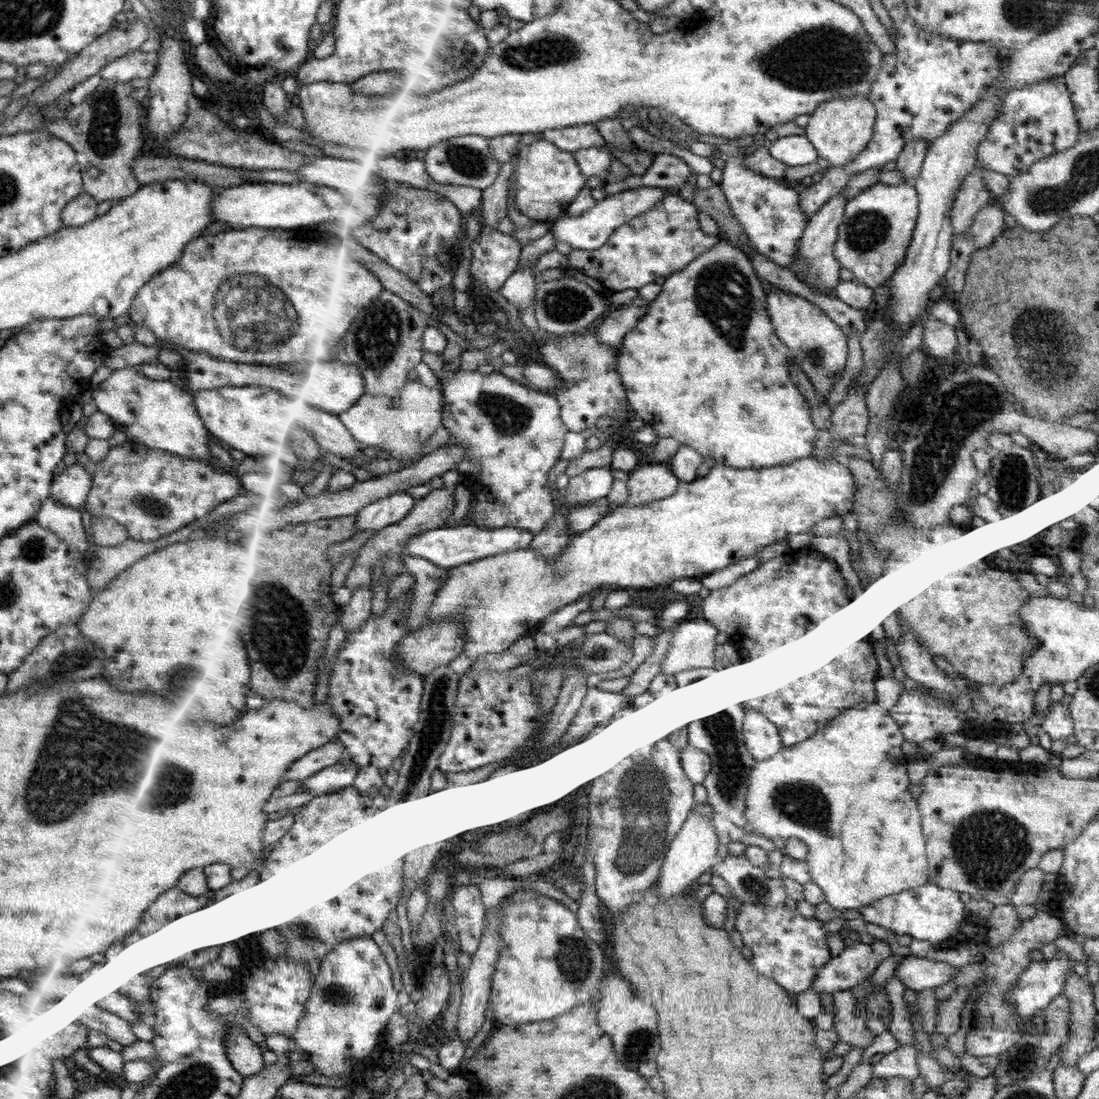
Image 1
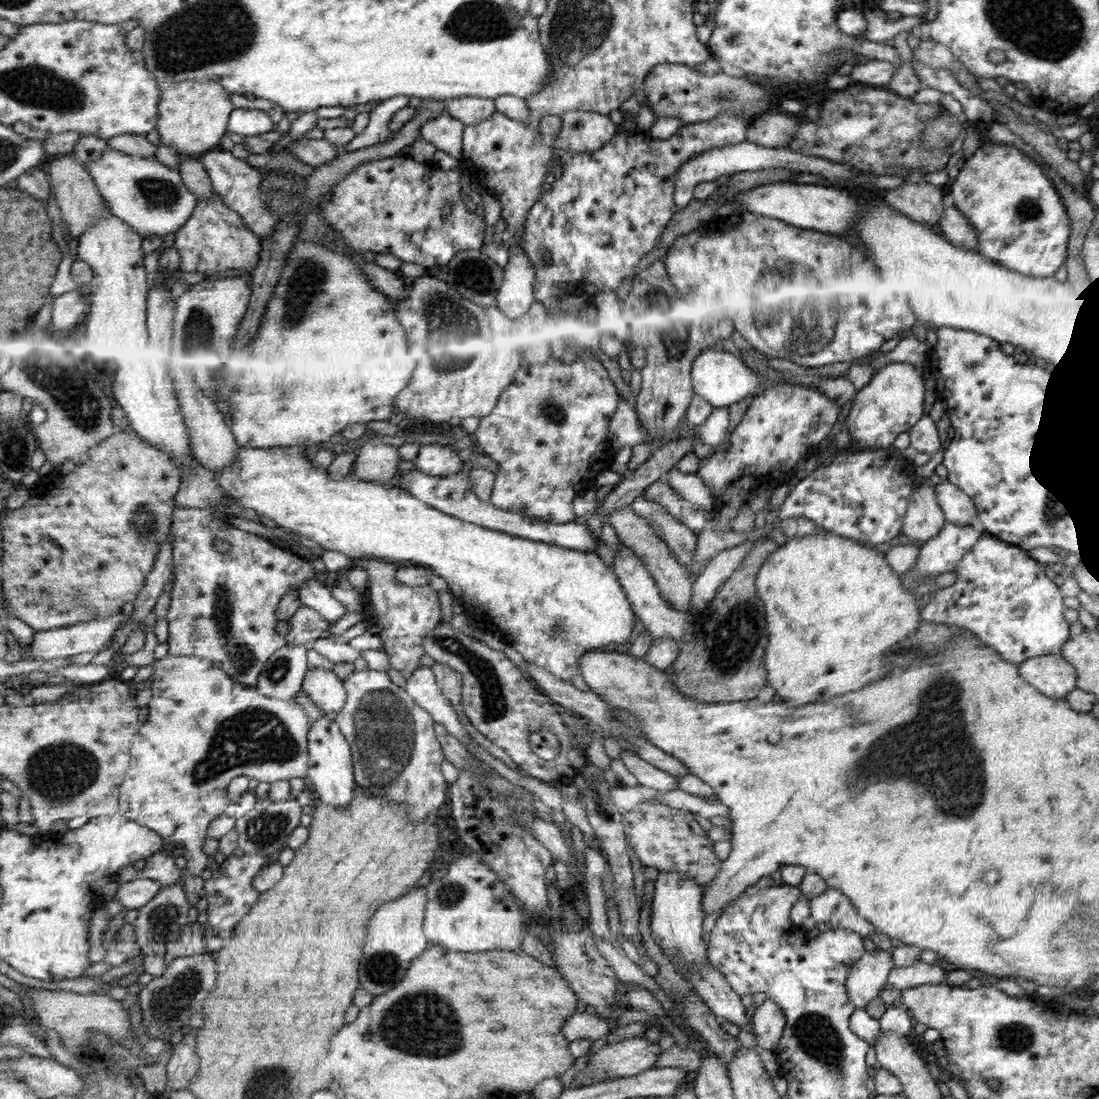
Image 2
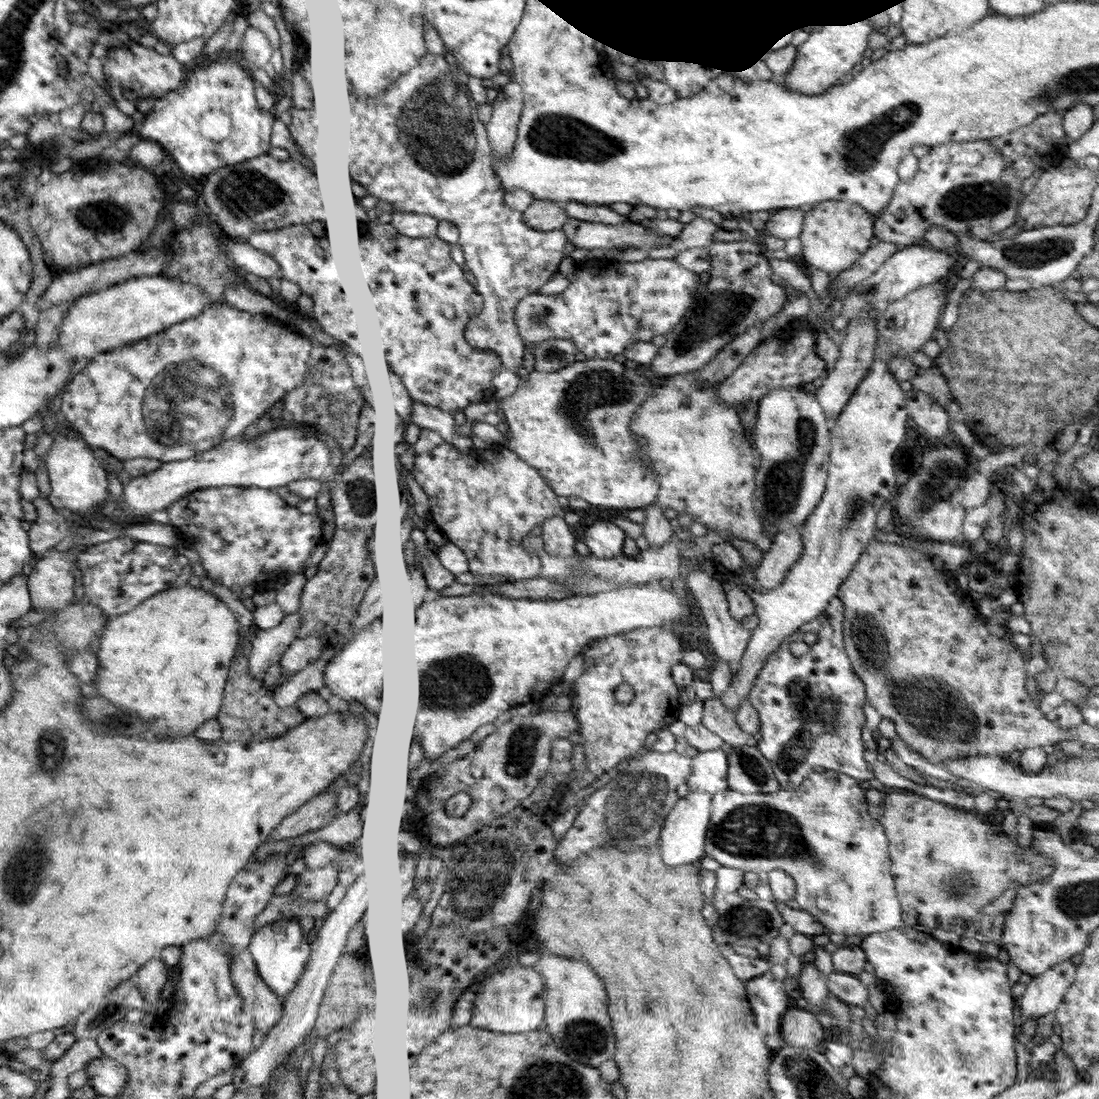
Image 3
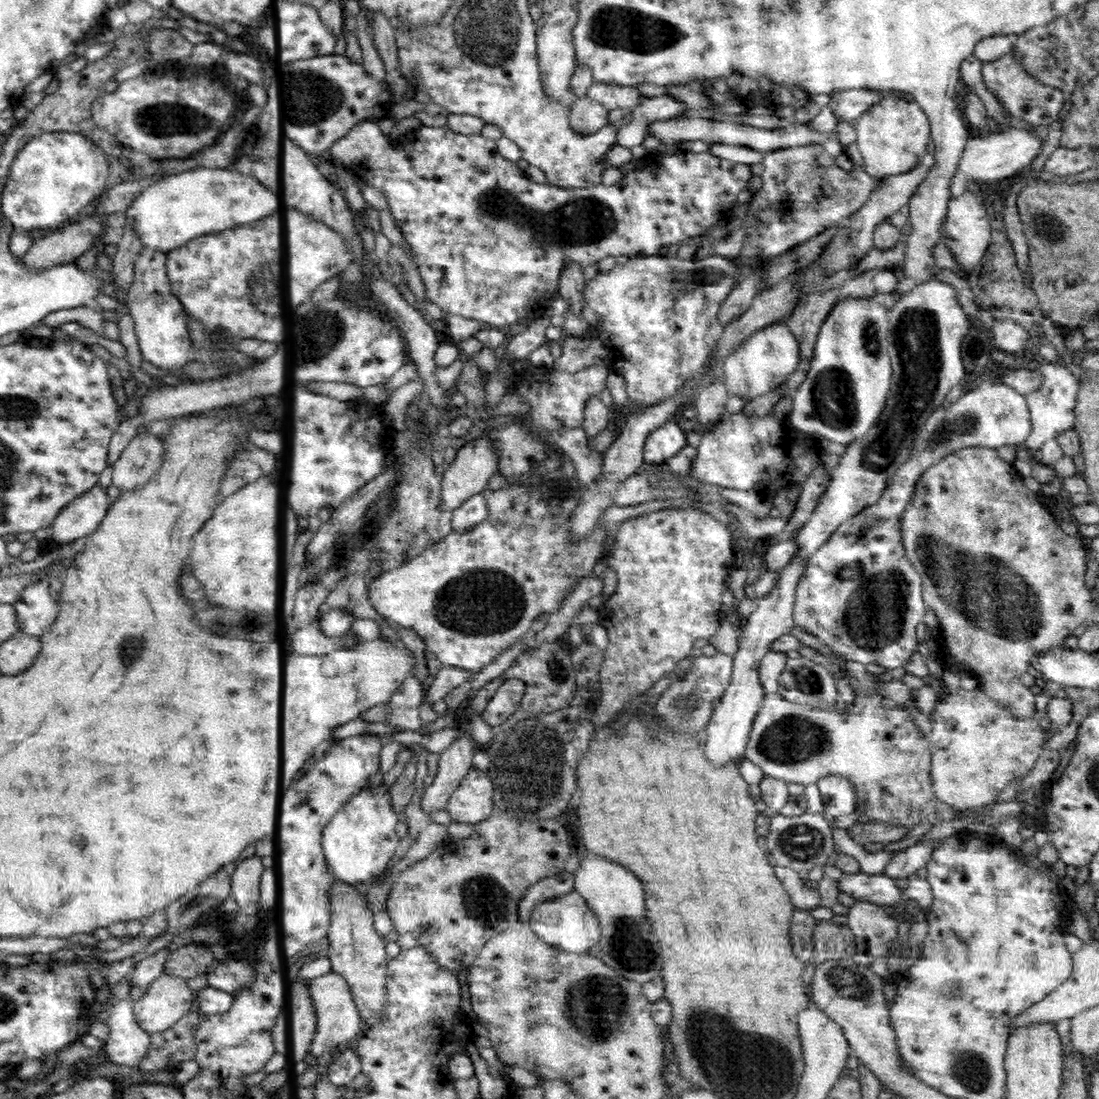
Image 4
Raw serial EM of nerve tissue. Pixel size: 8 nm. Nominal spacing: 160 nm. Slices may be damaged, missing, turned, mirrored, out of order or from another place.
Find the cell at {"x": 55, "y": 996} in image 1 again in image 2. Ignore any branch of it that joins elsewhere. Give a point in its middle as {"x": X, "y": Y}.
{"x": 918, "y": 974}

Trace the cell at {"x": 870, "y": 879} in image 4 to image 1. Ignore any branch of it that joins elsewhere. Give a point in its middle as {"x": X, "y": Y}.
{"x": 914, "y": 973}

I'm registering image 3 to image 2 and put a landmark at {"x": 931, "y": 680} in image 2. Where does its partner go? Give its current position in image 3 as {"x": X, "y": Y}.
{"x": 56, "y": 758}

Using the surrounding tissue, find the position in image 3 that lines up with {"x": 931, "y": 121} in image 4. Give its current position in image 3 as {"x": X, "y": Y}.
{"x": 876, "y": 227}

